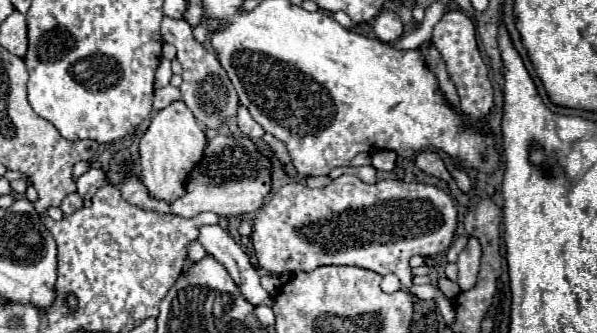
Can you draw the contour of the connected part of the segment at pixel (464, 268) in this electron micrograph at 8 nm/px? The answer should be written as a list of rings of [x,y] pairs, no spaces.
[[[470,237],[466,249],[458,257],[458,281],[456,283],[462,291],[468,291],[476,285],[478,267],[480,267],[480,243],[478,239]]]

